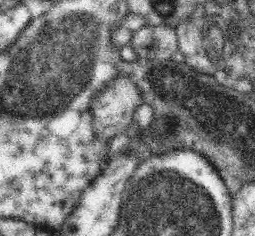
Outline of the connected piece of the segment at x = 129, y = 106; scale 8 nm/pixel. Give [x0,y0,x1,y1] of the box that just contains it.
[92,76,143,139]

